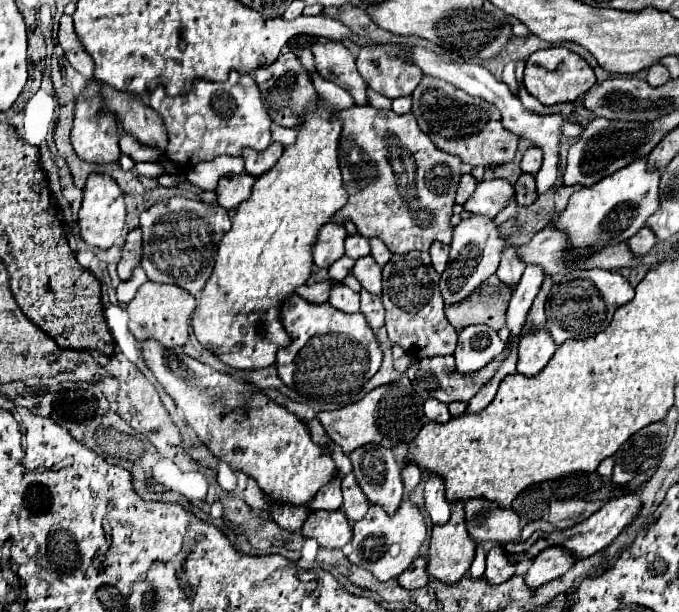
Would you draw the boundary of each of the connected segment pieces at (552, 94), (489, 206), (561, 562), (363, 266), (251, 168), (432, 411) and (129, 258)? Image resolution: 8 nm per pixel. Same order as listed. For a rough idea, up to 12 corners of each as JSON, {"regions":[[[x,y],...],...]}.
{"regions":[[[568,48],[536,50],[524,88],[542,104],[576,102],[596,78]],[[506,178],[480,182],[464,210],[494,218],[514,198]],[[564,548],[536,556],[526,582],[536,588],[560,578],[578,558]],[[372,256],[358,258],[352,274],[364,290],[380,294],[382,272]],[[272,142],[264,154],[244,150],[246,172],[266,174],[284,154],[284,146]],[[432,398],[424,400],[424,414],[434,422],[452,418],[448,406]],[[130,230],[118,262],[120,280],[130,280],[142,262],[142,232]]]}

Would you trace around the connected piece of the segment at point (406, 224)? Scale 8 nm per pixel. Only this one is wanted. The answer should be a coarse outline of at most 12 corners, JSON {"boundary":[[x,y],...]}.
{"boundary":[[352,106],[338,162],[392,254],[452,242],[462,160],[412,114]]}

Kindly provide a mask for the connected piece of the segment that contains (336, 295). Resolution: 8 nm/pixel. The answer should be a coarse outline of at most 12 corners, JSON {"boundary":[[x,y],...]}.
{"boundary":[[330,282],[328,302],[342,312],[358,312],[360,294]]}

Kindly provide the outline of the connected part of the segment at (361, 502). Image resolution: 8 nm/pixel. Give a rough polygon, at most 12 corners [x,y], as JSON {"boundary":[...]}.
{"boundary":[[354,474],[342,480],[342,510],[350,522],[364,518],[370,502]]}

